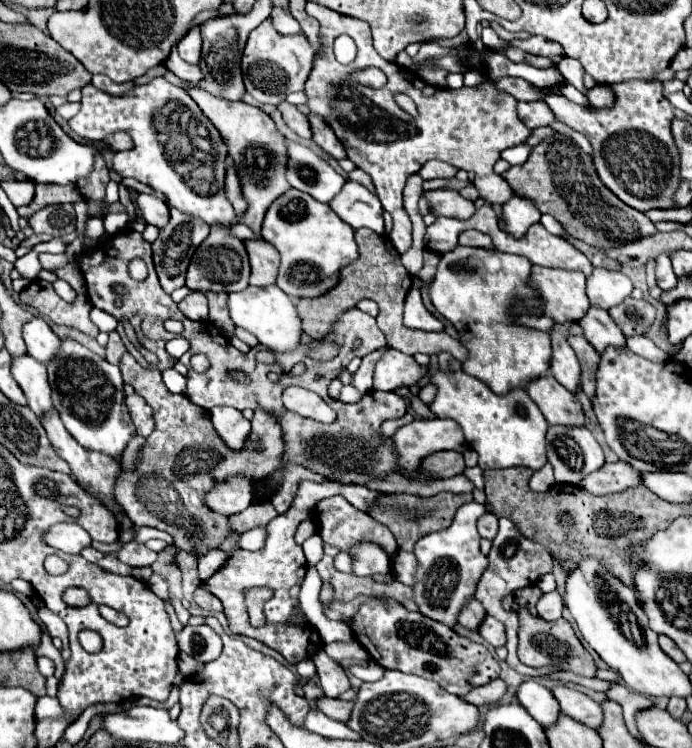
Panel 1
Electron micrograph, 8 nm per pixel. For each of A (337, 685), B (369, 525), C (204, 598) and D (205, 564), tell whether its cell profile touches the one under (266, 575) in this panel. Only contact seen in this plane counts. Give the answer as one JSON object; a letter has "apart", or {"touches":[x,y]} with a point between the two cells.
{"A":{"touches":[316,649]},"B":{"touches":[344,498]},"C":{"touches":[213,595]},"D":{"touches":[218,569]}}

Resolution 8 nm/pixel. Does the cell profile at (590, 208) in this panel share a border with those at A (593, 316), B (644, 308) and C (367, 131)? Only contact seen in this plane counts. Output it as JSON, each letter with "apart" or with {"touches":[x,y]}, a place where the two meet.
{"A":"apart","B":"apart","C":{"touches":[508,183]}}

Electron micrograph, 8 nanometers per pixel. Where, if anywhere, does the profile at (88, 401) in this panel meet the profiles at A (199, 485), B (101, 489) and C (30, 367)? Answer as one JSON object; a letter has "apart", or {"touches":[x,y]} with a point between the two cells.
{"A":{"touches":[121,373]},"B":{"touches":[78,441]},"C":{"touches":[49,386]}}

